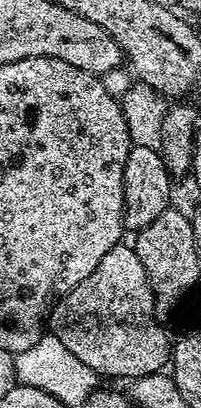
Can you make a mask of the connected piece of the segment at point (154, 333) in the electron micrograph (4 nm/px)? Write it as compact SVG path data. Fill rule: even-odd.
M117 244L98 260L98 268L82 280L63 298L59 299L50 310L50 330L56 335L70 352L86 368L90 368L97 376L104 374L108 378L128 378L135 380L145 378L151 374L159 374L169 365L170 362L170 337L163 330L165 328L150 313L146 303L149 301L150 293L148 291L148 282L146 272L143 271L142 263L135 254L133 247L126 244Z

